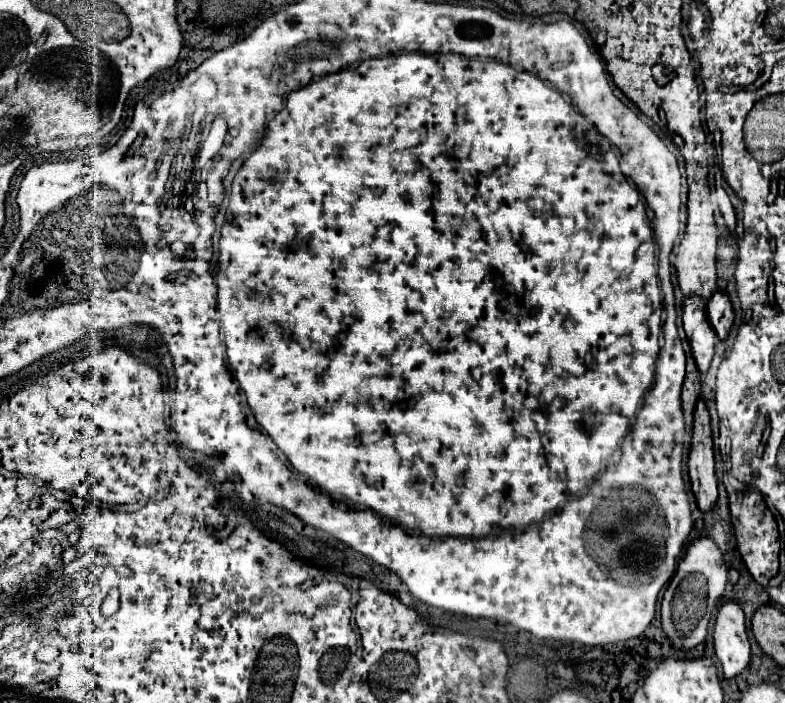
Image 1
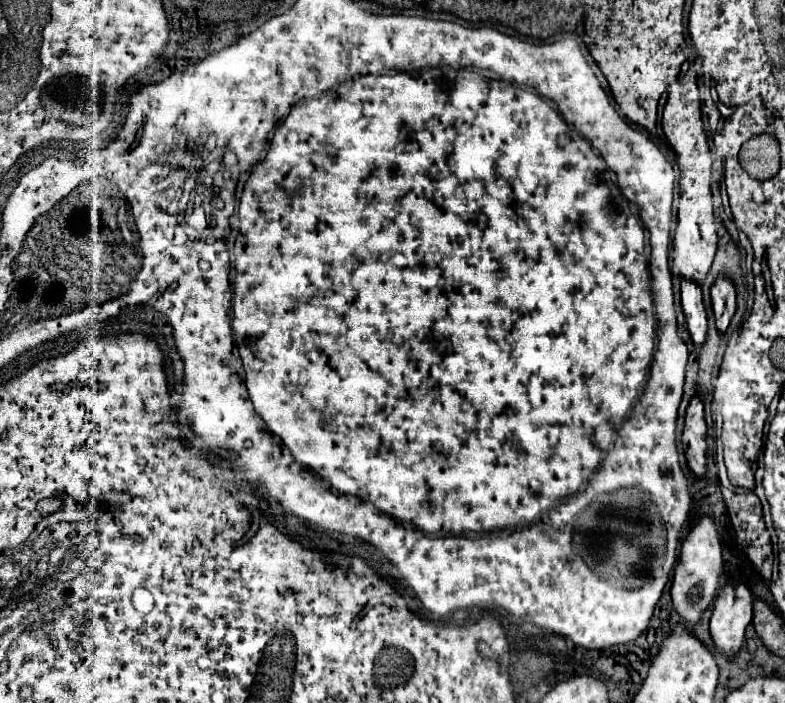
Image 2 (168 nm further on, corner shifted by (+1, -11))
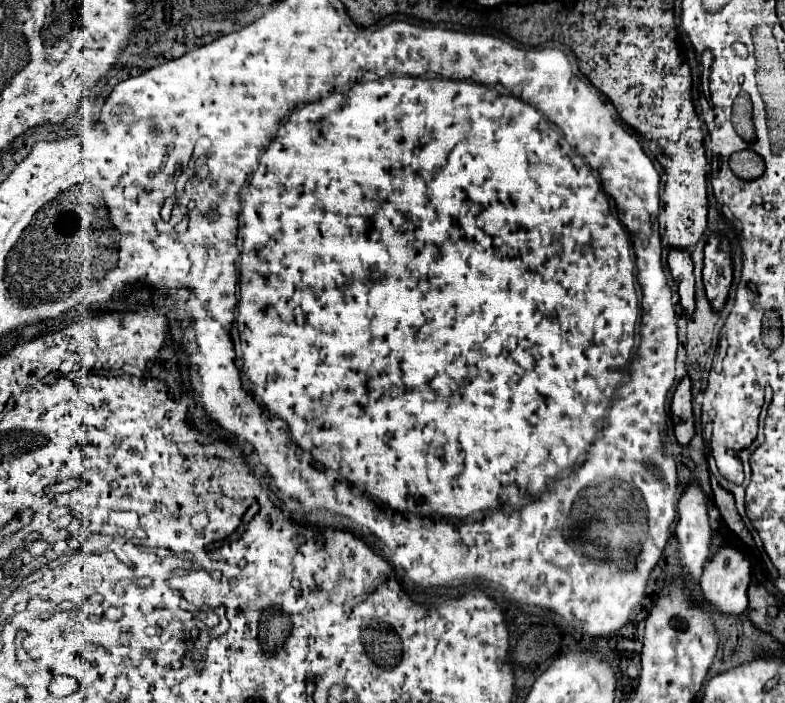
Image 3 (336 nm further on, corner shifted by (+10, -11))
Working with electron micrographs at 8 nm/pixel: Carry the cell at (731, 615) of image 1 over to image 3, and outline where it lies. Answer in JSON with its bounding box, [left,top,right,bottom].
[700,548,750,616]

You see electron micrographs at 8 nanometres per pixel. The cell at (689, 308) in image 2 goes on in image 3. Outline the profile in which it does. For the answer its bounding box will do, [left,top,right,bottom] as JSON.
[668,250,694,318]

